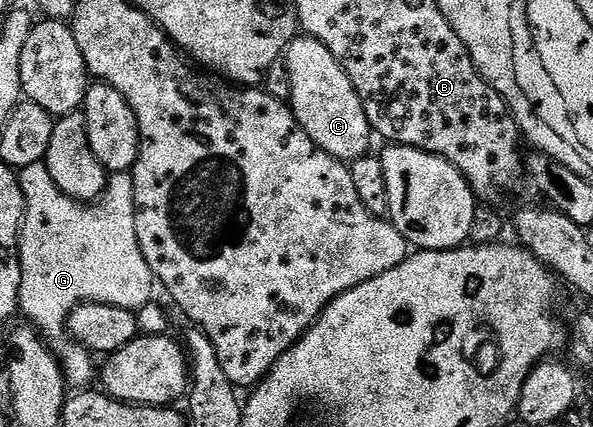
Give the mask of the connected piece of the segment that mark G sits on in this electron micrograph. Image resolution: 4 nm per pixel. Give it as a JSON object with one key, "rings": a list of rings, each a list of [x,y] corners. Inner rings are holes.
{"rings":[[[35,162],[23,167],[19,171],[18,177],[20,187],[24,193],[24,222],[20,226],[20,271],[22,272],[22,280],[20,281],[20,304],[18,310],[21,315],[25,314],[28,317],[25,319],[35,326],[45,339],[53,340],[52,338],[65,337],[70,312],[73,308],[82,305],[84,302],[101,302],[111,306],[121,306],[135,312],[140,307],[146,305],[147,302],[153,301],[152,286],[154,287],[154,279],[152,277],[152,270],[142,256],[142,248],[138,244],[138,236],[136,235],[136,201],[134,200],[134,180],[131,173],[112,174],[108,180],[108,187],[91,204],[75,202],[73,198],[63,194],[58,188],[58,184],[54,184],[54,180],[43,162]]]}

